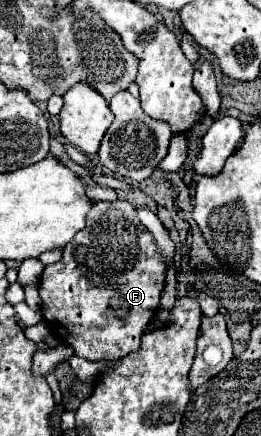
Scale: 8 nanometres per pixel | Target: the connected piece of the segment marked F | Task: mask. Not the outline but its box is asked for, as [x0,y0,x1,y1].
[39,199,167,363]

